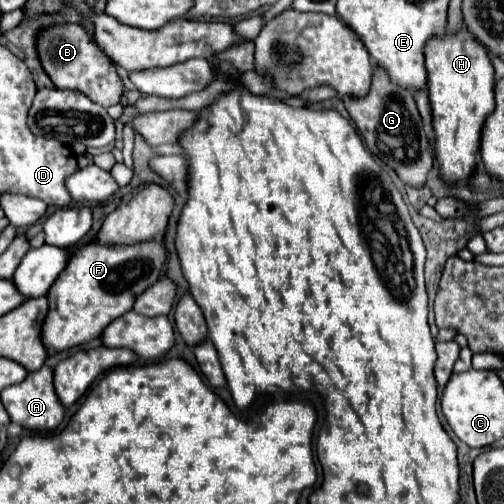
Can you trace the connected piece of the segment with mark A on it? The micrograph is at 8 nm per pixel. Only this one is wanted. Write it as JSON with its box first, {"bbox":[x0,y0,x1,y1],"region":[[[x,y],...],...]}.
{"bbox":[2,366,64,432],"region":[[[42,366],[36,372],[30,372],[20,384],[8,386],[2,392],[2,404],[6,408],[6,412],[10,414],[12,422],[22,424],[28,430],[34,432],[44,432],[44,430],[54,430],[62,418],[64,418],[64,406],[60,404],[56,392],[54,392],[54,384],[52,384],[52,368]]]}

